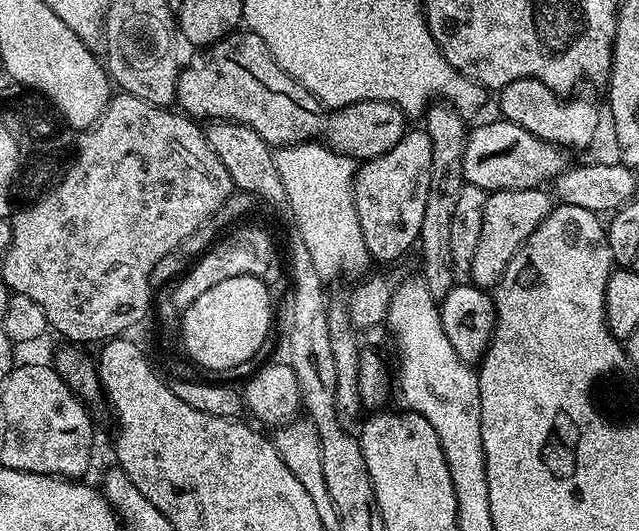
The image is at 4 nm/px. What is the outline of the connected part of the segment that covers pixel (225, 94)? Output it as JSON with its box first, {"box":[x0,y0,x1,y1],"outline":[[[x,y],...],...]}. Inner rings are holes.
{"box":[176,30,407,162],"outline":[[[238,30],[219,43],[208,45],[204,52],[205,60],[197,56],[177,73],[176,103],[180,111],[190,118],[200,118],[205,122],[233,120],[237,124],[251,126],[251,130],[255,130],[259,138],[266,140],[270,146],[290,146],[309,141],[320,142],[322,145],[325,143],[326,149],[352,157],[357,162],[387,154],[387,150],[391,150],[405,136],[407,117],[404,110],[386,100],[360,100],[348,104],[346,108],[326,108],[315,98],[315,94],[308,92],[299,81],[279,66],[267,43],[259,38],[259,34],[250,30]]]}

